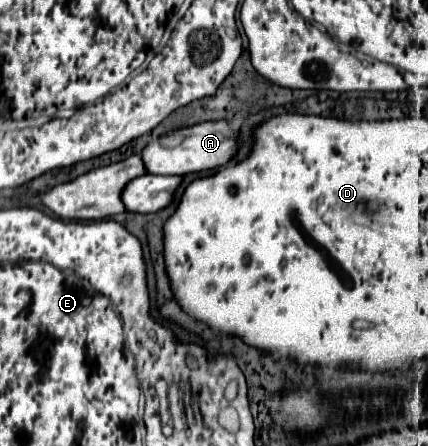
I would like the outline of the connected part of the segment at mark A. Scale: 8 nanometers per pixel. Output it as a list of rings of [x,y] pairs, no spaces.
[[[211,121],[211,123],[193,125],[193,127],[183,127],[183,131],[169,131],[161,139],[151,141],[143,149],[141,159],[143,159],[147,173],[187,175],[187,173],[207,171],[217,165],[225,165],[229,157],[235,153],[235,147],[237,147],[237,133],[225,121]]]

